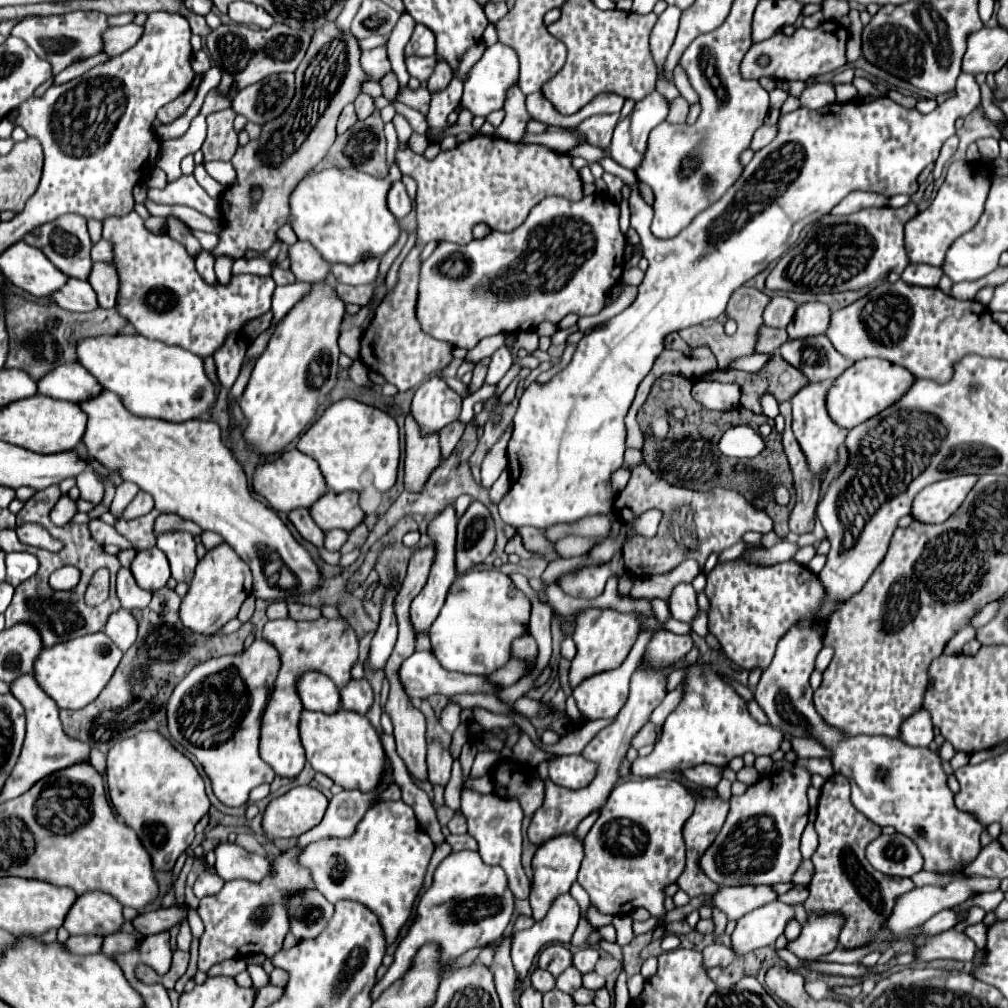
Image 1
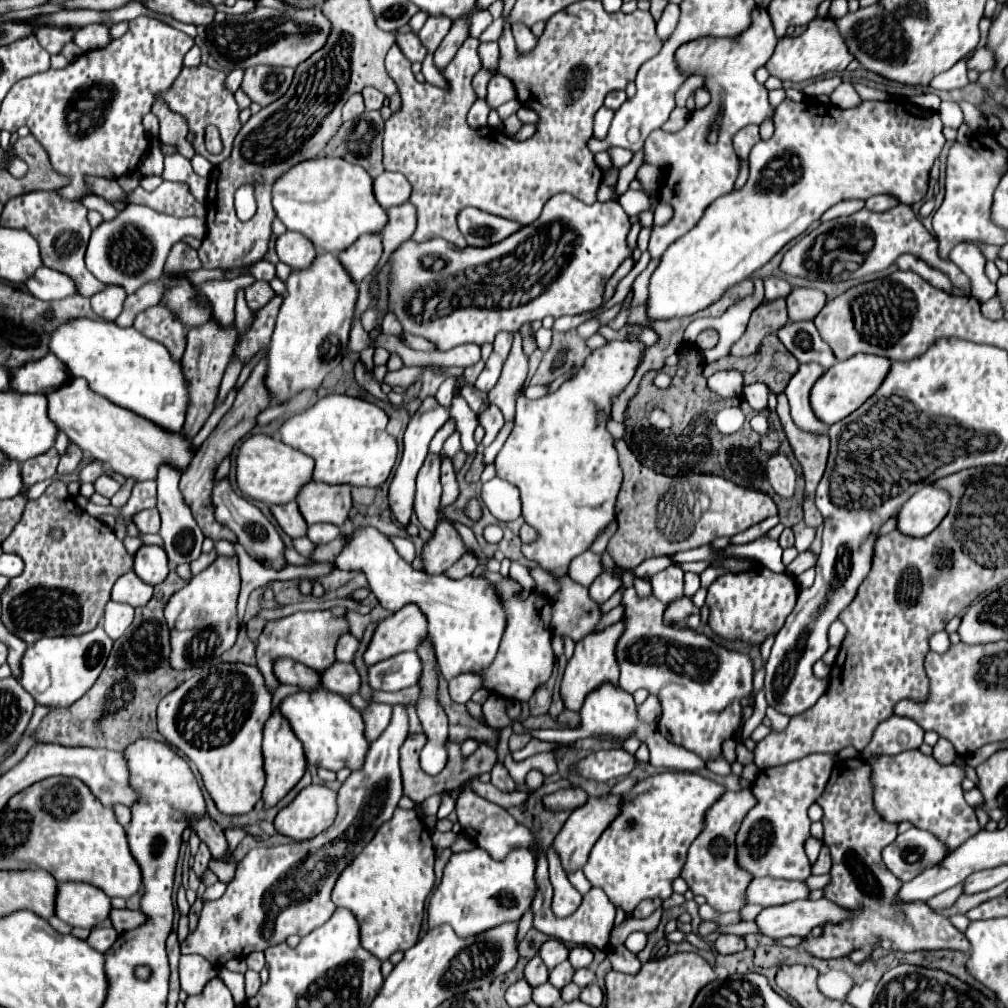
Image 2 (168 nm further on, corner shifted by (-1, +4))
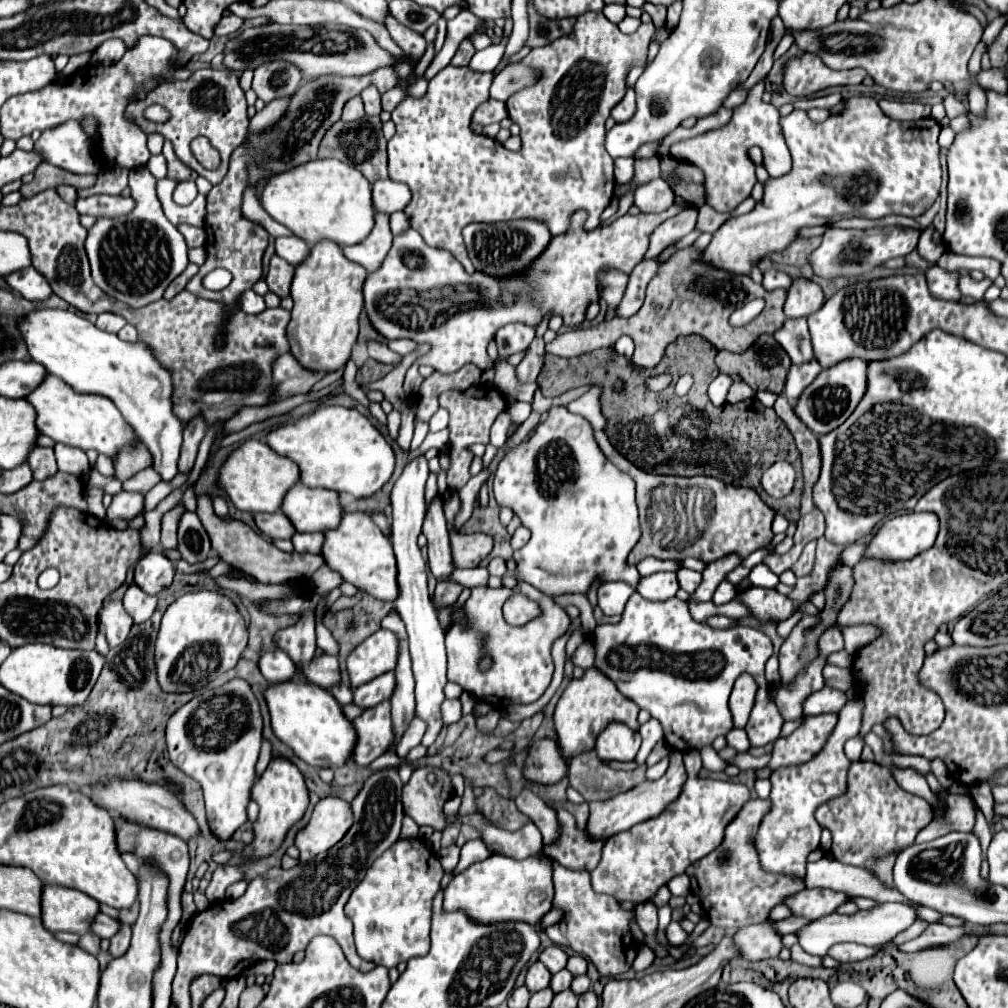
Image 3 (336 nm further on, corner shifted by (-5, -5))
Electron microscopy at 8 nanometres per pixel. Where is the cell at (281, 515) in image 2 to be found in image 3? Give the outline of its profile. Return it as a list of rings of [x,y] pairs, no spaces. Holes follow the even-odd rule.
[[[258,512],[258,514],[254,514],[254,522],[256,522],[258,530],[272,540],[276,540],[276,538],[290,540],[292,534],[296,532],[294,526],[290,526],[290,520],[282,512],[272,512],[272,514]]]

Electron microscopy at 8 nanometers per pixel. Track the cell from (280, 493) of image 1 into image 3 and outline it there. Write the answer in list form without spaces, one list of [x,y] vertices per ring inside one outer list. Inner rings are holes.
[[[260,440],[242,442],[232,454],[224,460],[218,472],[218,488],[232,500],[238,510],[244,512],[276,512],[286,496],[286,492],[298,482],[300,470],[294,462],[270,452],[270,448]]]

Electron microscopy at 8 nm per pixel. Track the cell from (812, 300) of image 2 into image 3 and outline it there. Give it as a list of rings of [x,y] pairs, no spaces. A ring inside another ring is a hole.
[[[796,278],[788,288],[784,314],[788,318],[808,318],[822,304],[824,304],[822,288],[808,278]]]

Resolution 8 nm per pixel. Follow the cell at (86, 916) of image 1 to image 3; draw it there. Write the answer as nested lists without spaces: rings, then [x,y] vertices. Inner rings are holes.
[[[50,886],[42,888],[42,922],[50,932],[90,932],[90,924],[98,914],[98,902],[80,890]]]

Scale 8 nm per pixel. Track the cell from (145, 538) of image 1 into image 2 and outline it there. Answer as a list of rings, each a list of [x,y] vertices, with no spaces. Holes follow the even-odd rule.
[[[144,509],[132,517],[132,523],[140,533],[158,533],[160,529],[160,513],[158,509]]]

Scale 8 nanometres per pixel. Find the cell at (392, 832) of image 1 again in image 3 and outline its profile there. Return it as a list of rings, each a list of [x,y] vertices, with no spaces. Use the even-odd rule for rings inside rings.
[[[398,840],[386,850],[356,886],[346,916],[354,924],[358,956],[374,964],[392,968],[414,956],[426,956],[430,950],[432,898],[440,890],[444,870],[438,858],[420,840]]]

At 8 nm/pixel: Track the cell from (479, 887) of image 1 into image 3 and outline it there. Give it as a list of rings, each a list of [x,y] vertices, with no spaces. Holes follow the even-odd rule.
[[[492,854],[484,862],[476,862],[450,880],[444,890],[444,910],[464,910],[476,922],[508,922],[522,920],[538,924],[552,908],[552,860],[544,856],[530,856],[526,860]]]

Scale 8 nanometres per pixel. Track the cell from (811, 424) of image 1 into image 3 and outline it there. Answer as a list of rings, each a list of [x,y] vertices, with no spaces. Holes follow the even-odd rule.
[[[814,360],[814,362],[806,362],[802,366],[790,366],[788,370],[788,378],[786,378],[786,386],[784,386],[784,396],[788,398],[790,404],[794,404],[798,400],[798,396],[802,394],[802,390],[820,374],[822,366]]]

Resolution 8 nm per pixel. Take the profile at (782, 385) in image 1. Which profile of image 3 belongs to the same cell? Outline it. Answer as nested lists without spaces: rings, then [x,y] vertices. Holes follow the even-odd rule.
[[[762,334],[762,336],[758,336],[758,340],[754,342],[754,346],[750,346],[750,350],[742,352],[742,354],[718,352],[718,356],[716,356],[716,366],[720,368],[722,374],[736,374],[736,376],[740,376],[750,388],[754,388],[754,390],[770,390],[770,392],[774,392],[774,394],[782,394],[790,364],[792,364],[792,362],[790,362],[788,354],[782,350],[782,346],[774,340],[772,334]]]

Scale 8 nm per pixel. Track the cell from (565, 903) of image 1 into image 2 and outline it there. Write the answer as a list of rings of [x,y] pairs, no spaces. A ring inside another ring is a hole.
[[[548,849],[548,863],[550,863],[550,883],[554,887],[554,899],[552,899],[552,913],[556,917],[570,917],[582,903],[582,895],[570,885],[566,873],[562,871],[560,859],[554,849]]]

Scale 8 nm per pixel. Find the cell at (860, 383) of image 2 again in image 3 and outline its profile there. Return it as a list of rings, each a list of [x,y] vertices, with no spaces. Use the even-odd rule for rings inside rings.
[[[846,358],[838,366],[824,368],[818,378],[800,394],[798,404],[794,404],[794,414],[816,434],[828,434],[838,428],[858,406],[866,392],[866,362],[860,358]]]

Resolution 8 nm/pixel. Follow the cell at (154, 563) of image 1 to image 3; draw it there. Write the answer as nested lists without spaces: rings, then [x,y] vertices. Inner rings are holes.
[[[150,550],[134,568],[134,582],[146,592],[146,594],[158,594],[160,590],[168,588],[172,584],[174,566],[172,562],[162,554]]]

